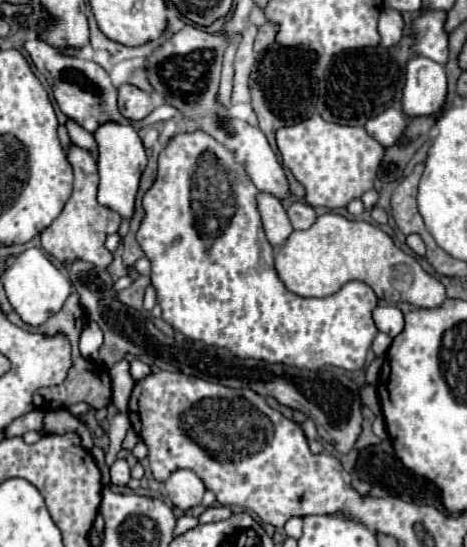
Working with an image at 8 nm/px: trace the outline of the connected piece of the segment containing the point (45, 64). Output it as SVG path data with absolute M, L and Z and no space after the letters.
M32 36L26 42L26 50L30 52L32 62L38 66L38 70L46 76L48 84L54 88L54 98L56 98L60 110L66 114L66 118L74 120L76 124L80 124L88 132L96 132L96 128L100 124L106 124L106 122L118 122L118 124L130 124L134 128L142 128L142 126L148 126L148 124L154 124L154 122L168 120L168 118L176 116L176 110L172 106L164 104L164 106L158 106L144 120L140 120L140 122L132 120L130 122L128 118L124 118L118 112L118 106L116 106L116 88L112 86L108 72L104 72L104 68L100 68L96 62L84 60L80 56L60 54L58 50L50 48L44 40L40 40L36 36Z

